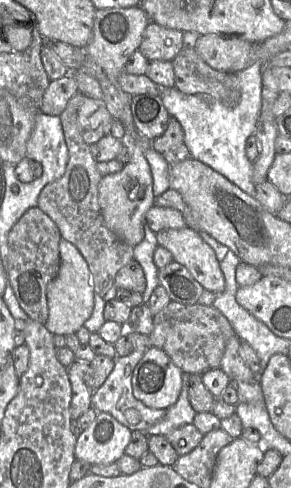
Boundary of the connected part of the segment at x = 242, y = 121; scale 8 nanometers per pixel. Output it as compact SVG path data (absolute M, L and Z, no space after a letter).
M258 59L244 70L236 73L239 79L240 102L234 108L227 108L217 101L205 102L198 95L188 95L179 91L176 87L167 87L161 95L161 100L170 117L175 118L184 131L184 144L190 152L190 156L227 178L249 196L255 198L255 184L253 183L253 163L246 155L246 141L256 132L257 121L262 104L262 72L268 65L267 60Z

